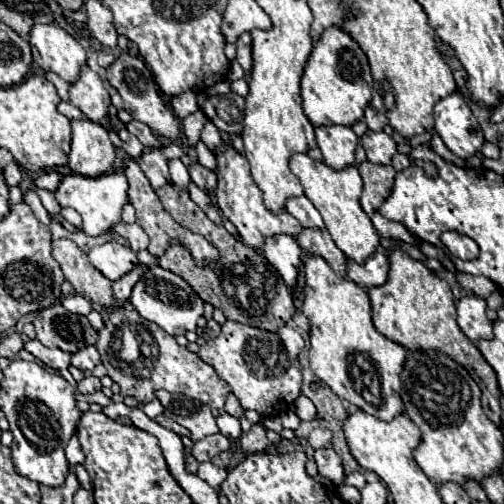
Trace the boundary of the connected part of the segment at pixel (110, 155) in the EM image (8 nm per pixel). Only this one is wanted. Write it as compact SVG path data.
M80 118L72 120L72 150L68 158L72 172L96 178L112 168L116 150L102 124Z

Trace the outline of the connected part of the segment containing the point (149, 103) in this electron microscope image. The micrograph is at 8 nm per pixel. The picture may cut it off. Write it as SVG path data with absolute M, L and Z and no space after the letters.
M120 54L116 58L116 62L108 68L106 78L118 90L118 94L122 96L124 110L132 118L144 122L154 134L158 134L162 138L170 138L170 140L178 138L178 134L180 134L180 120L174 116L172 110L166 108L166 104L164 104L164 100L160 96L160 90L158 90L158 86L154 82L154 76L152 76L152 72L148 70L148 66L144 64L142 58L132 58L130 54Z

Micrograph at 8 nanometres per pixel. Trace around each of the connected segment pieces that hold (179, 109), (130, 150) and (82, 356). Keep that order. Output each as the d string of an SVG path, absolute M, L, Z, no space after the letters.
M186 90L186 92L178 94L178 96L174 96L172 98L172 108L174 108L178 118L186 118L188 114L196 112L198 110L198 92Z
M120 130L118 132L120 140L122 140L122 148L126 154L130 154L132 158L138 158L144 152L144 146L140 144L140 140L136 136L132 136L128 130Z
M94 344L90 346L84 346L82 350L78 350L74 356L72 356L72 366L88 372L88 370L94 370L94 366L100 364L100 354L96 350Z

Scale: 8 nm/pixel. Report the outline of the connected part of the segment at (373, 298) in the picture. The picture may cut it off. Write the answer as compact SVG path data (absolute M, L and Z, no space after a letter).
M392 248L390 256L390 272L388 280L382 286L372 286L368 290L370 302L372 302L372 316L374 326L380 334L386 338L410 348L410 350L440 350L446 352L450 358L454 358L458 364L462 364L474 382L482 388L482 410L484 414L500 426L500 394L498 394L498 382L494 378L494 370L490 370L490 364L482 358L480 350L474 346L472 340L462 334L462 330L456 324L456 304L454 296L450 292L450 286L446 280L442 280L434 270L430 270L422 260L416 260L408 256L400 248Z

